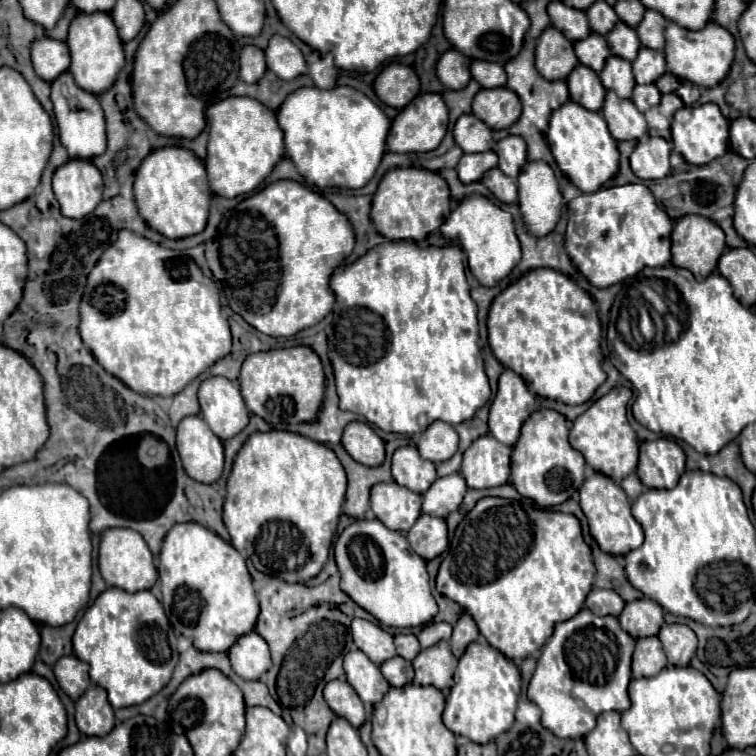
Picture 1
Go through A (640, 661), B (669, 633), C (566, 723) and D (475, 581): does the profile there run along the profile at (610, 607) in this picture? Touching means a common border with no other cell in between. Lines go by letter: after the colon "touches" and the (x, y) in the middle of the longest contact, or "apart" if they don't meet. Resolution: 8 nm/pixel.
A: apart
B: apart
C: touches (598, 614)
D: touches (586, 596)

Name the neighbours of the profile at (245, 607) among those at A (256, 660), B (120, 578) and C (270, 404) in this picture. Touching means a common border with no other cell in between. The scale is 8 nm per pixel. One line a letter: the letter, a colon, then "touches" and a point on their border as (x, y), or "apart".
A: touches (238, 638)
B: touches (157, 571)
C: apart

